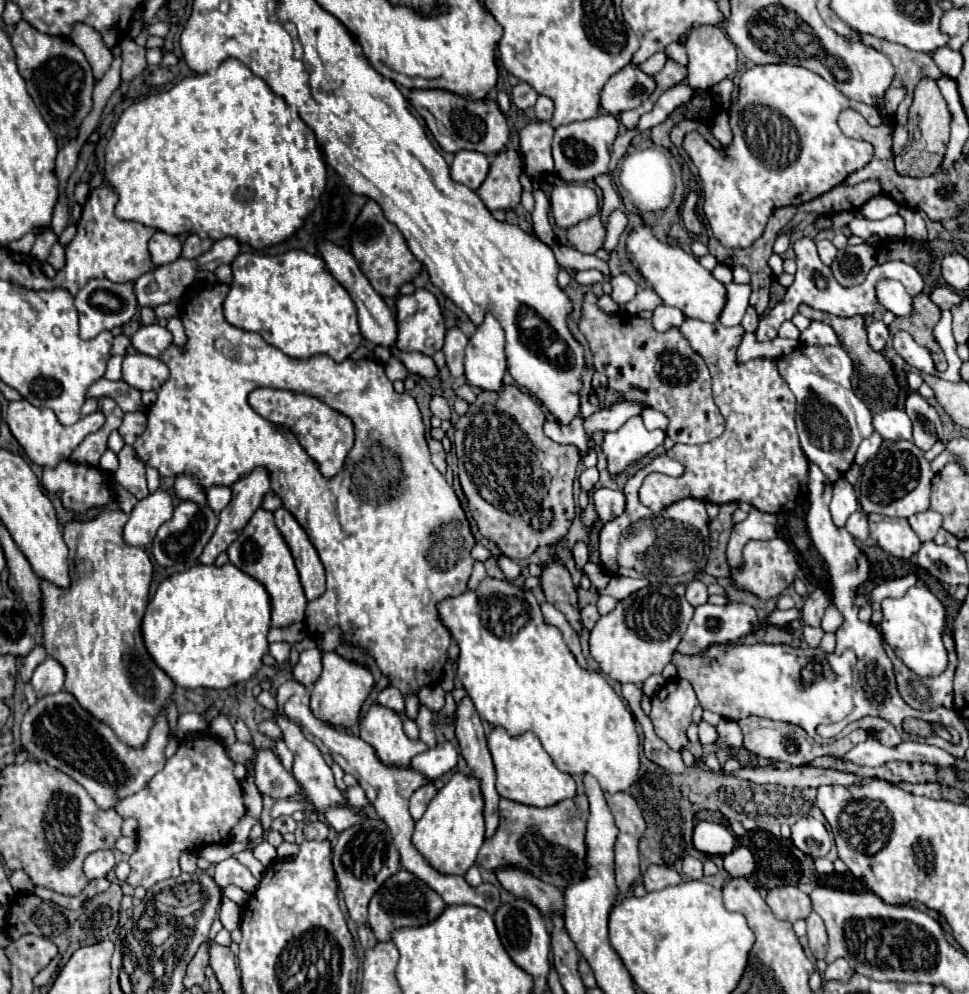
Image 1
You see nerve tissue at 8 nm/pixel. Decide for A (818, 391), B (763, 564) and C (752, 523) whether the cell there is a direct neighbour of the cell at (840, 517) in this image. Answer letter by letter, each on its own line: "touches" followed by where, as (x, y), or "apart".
A: touches (838, 479)
B: apart
C: apart

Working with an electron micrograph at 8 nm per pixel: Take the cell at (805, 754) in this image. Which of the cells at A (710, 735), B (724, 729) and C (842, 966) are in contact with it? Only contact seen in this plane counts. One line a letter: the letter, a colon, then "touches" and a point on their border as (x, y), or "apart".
A: apart
B: touches (741, 733)
C: apart

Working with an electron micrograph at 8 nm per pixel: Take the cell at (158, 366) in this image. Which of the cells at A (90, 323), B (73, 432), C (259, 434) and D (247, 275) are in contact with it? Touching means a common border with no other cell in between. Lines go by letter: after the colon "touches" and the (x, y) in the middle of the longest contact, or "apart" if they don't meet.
A: apart
B: apart
C: touches (169, 373)
D: apart

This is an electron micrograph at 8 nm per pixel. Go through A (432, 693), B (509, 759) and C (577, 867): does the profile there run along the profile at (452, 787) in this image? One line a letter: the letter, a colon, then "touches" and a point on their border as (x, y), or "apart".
A: apart
B: apart
C: touches (478, 851)

